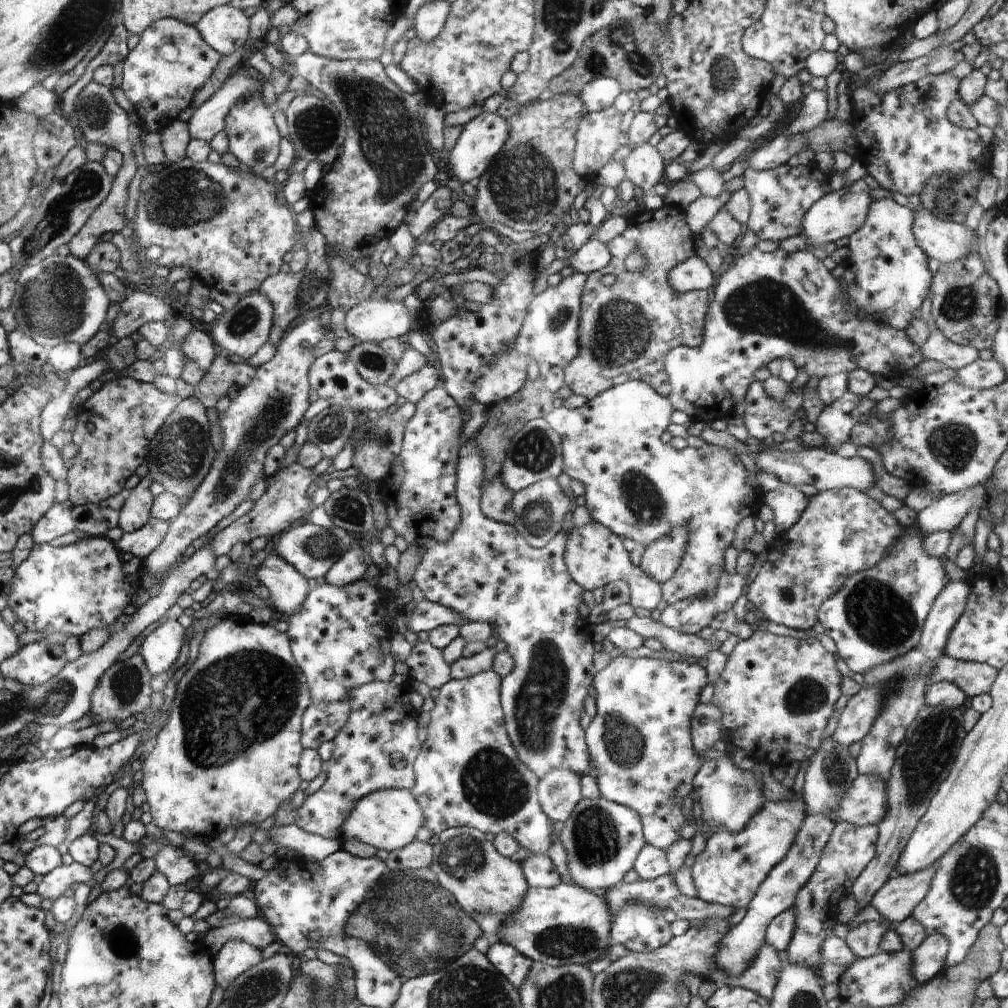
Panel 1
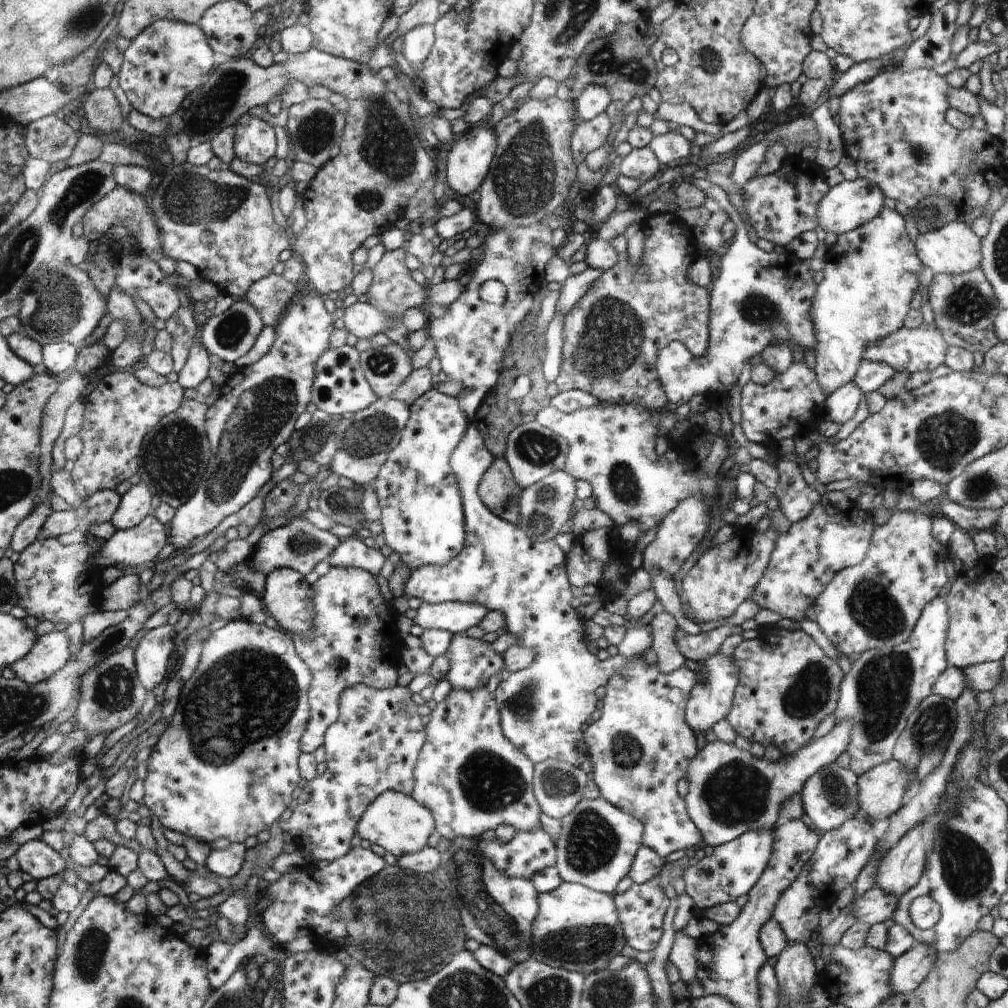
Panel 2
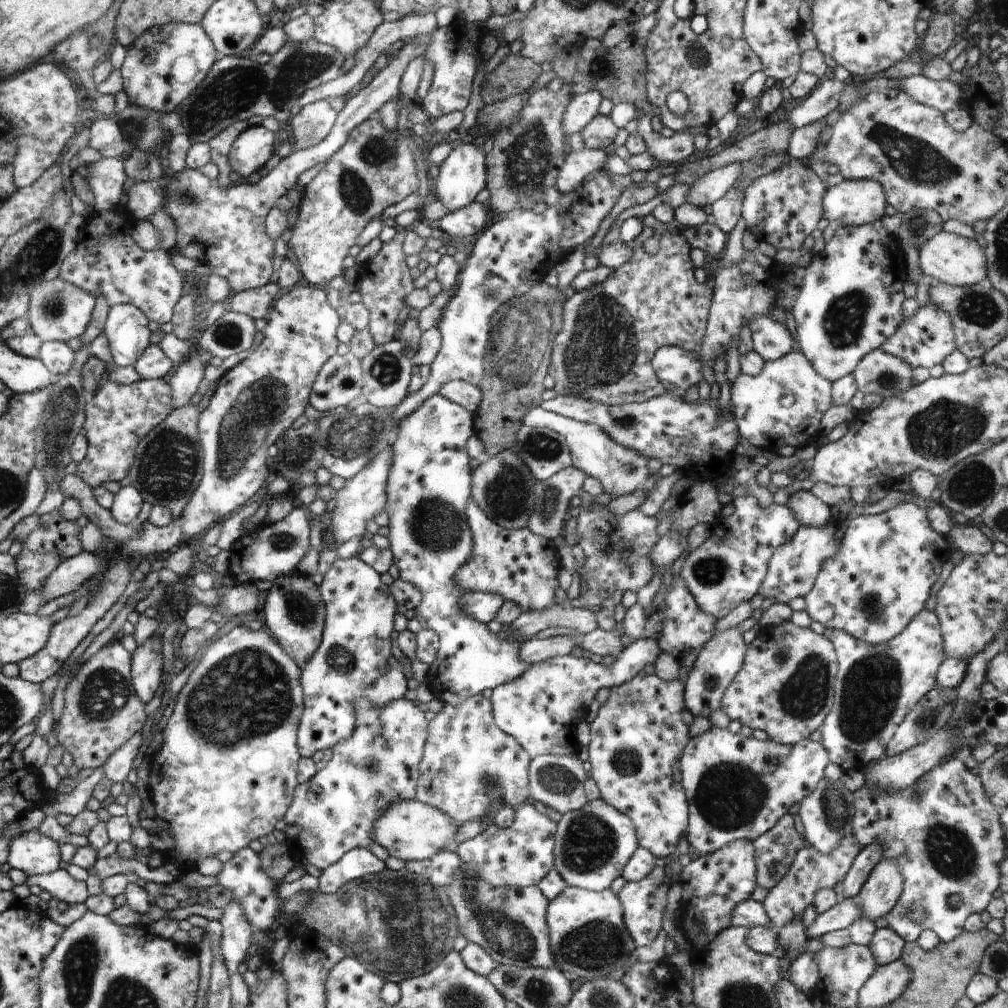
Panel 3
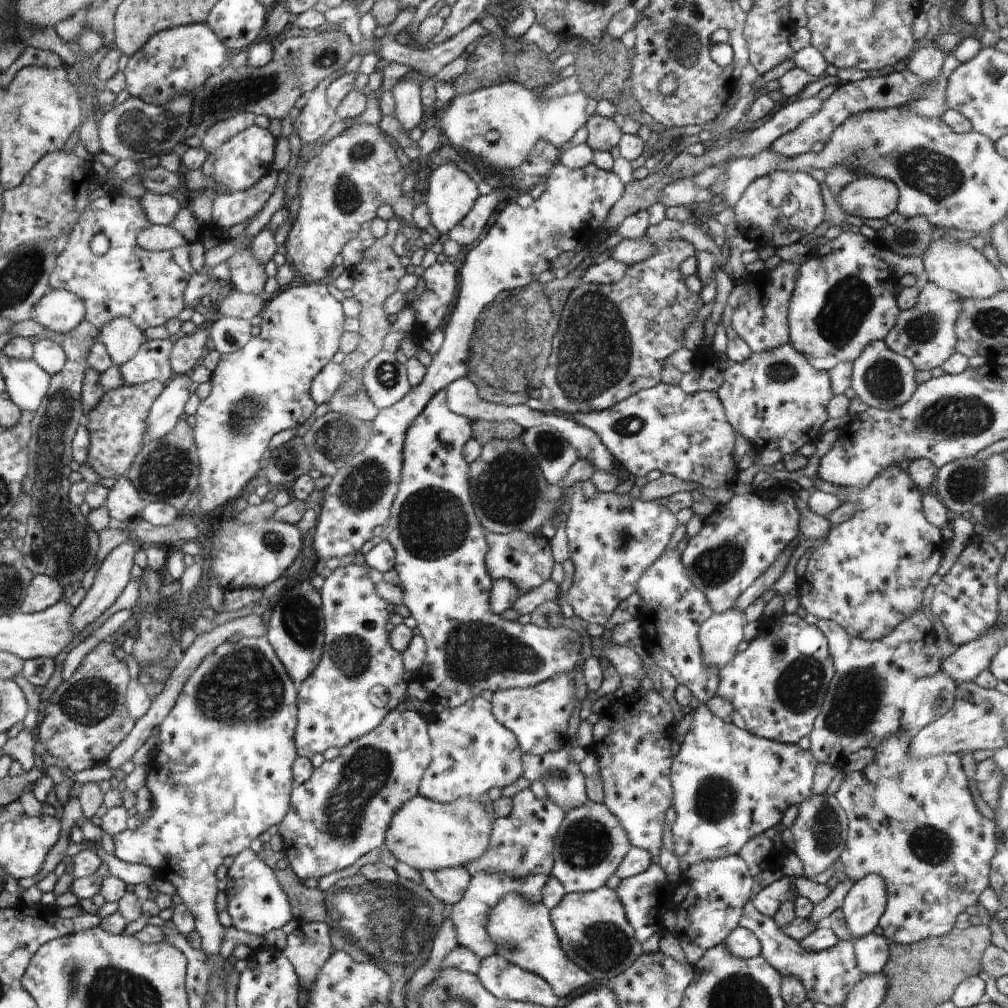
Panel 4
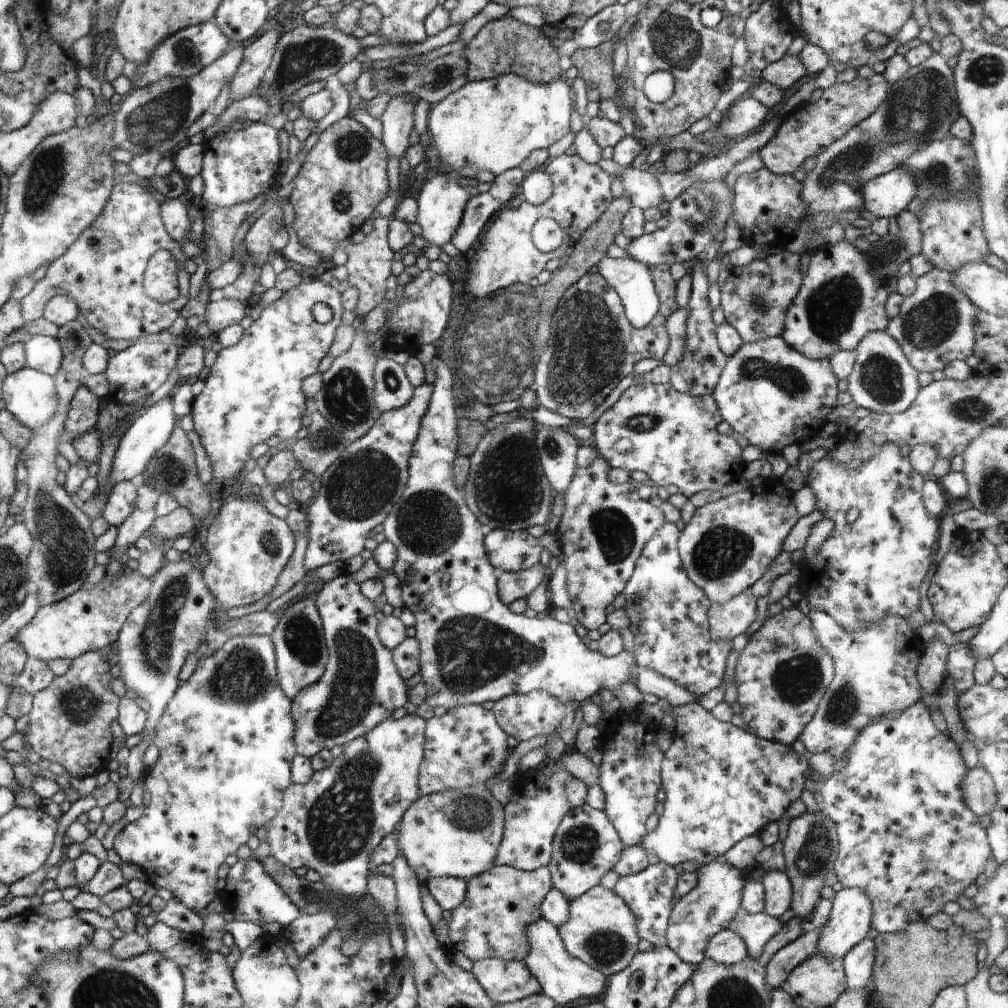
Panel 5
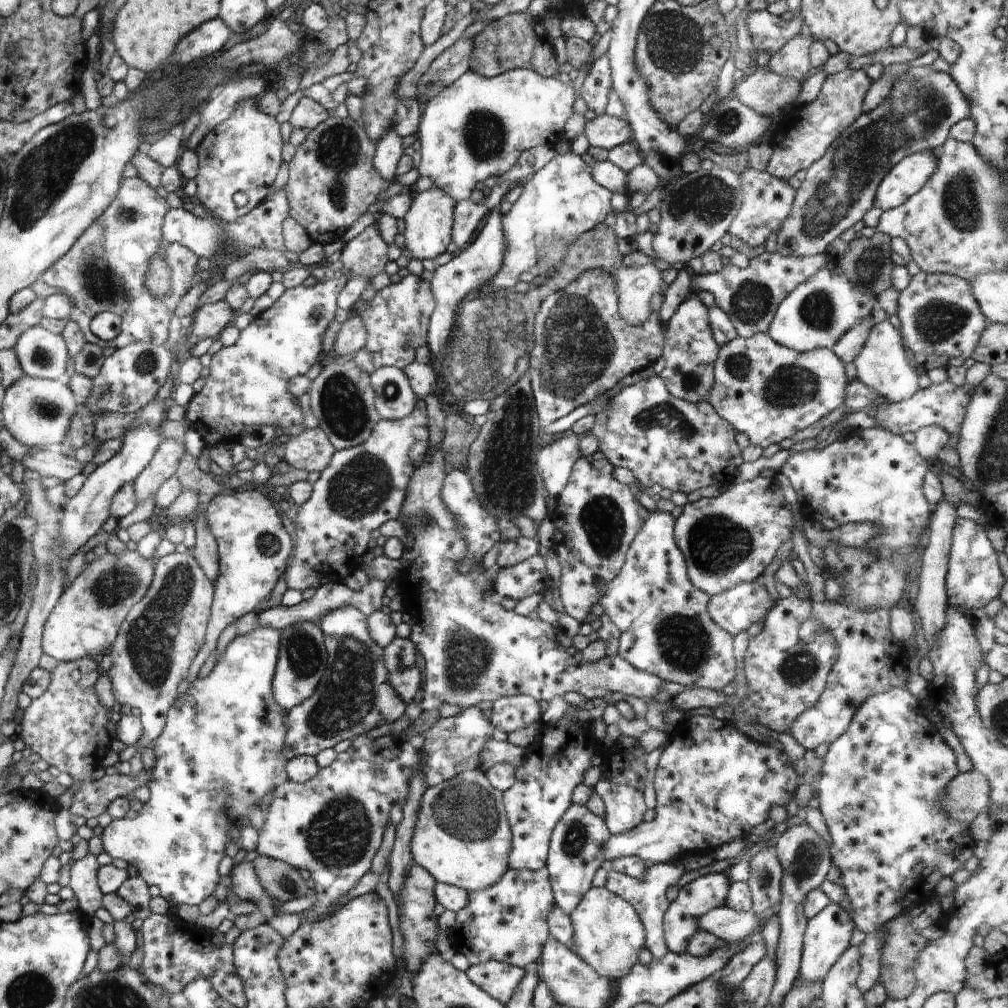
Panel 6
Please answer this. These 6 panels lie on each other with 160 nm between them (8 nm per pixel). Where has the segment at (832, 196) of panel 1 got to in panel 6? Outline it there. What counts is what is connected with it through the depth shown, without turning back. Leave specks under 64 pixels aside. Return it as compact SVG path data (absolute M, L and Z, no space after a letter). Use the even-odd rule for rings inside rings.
M926 151L904 157L882 179L876 191L876 206L883 211L895 209L916 194L934 174L938 158Z

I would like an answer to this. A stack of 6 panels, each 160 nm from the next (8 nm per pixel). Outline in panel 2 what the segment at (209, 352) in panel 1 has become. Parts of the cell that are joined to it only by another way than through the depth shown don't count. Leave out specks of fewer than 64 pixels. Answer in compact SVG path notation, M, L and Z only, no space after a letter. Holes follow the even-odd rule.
M197 342L190 348L188 359L178 372L177 383L183 389L196 389L207 377L210 370L210 356Z

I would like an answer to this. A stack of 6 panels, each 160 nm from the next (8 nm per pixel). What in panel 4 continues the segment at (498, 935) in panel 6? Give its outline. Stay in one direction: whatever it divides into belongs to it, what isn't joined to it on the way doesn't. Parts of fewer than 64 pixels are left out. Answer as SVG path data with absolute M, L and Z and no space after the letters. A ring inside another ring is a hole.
M483 873L471 875L470 884L464 891L463 897L454 903L450 915L453 924L456 924L457 941L460 945L470 949L477 957L483 959L493 954L493 944L485 929L485 922L489 910L498 904L498 901L510 893L518 893L527 898L527 901L542 900L542 889L549 879L546 875L526 875L524 878L510 877L506 873Z

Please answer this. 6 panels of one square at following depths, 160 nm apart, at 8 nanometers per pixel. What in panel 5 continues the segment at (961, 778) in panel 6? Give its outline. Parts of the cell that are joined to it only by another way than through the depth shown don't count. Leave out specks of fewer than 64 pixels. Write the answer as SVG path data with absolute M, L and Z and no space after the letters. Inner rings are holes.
M982 766L969 769L961 784L966 806L979 817L990 814L997 801L997 794L992 777Z

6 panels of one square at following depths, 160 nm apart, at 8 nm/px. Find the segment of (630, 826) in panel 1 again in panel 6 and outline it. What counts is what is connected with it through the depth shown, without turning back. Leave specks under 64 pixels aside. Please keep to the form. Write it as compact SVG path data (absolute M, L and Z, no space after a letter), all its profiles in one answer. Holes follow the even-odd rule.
M574 803L568 807L554 827L545 867L549 872L555 904L567 915L578 906L584 894L593 886L592 881L597 870L608 865L603 847L610 835L612 834L604 818L588 810L586 805Z

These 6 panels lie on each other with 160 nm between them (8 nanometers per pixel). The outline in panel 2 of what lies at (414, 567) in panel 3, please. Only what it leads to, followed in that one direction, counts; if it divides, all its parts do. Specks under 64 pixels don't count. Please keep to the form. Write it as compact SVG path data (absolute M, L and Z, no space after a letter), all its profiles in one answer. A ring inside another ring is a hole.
M434 388L422 394L409 407L410 415L400 434L400 441L382 464L373 485L382 511L380 522L384 527L386 545L400 554L410 571L422 566L444 566L458 556L466 544L465 517L458 480L450 465L451 456L470 426L469 416L461 410L456 399L446 396ZM466 632L452 634L446 656L450 661L450 666L447 674L441 674L441 676L443 680L449 682L452 690L478 690L478 688L486 687L490 678L499 674L501 670L507 672L502 656L492 650L492 644L488 644L480 638L470 638Z

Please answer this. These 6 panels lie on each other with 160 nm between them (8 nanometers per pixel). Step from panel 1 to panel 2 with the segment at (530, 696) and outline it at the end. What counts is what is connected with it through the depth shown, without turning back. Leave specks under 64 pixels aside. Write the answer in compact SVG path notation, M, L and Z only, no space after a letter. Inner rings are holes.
M468 426L460 444L451 456L450 465L458 480L462 507L465 517L466 544L458 556L454 556L444 566L422 566L411 572L404 598L418 598L422 603L437 604L444 602L468 602L482 604L488 611L496 610L504 614L505 630L518 638L518 643L534 645L534 662L517 672L510 673L493 693L497 704L502 733L533 764L550 758L561 759L572 766L580 767L589 753L584 743L582 726L586 720L599 712L596 689L606 686L612 674L618 674L632 658L617 655L600 661L588 651L588 641L584 642L584 621L572 608L572 588L568 581L567 556L554 539L544 543L530 540L519 525L508 523L496 517L482 503L478 495L478 486L486 470L492 465L492 454L484 446L484 440L475 426Z

